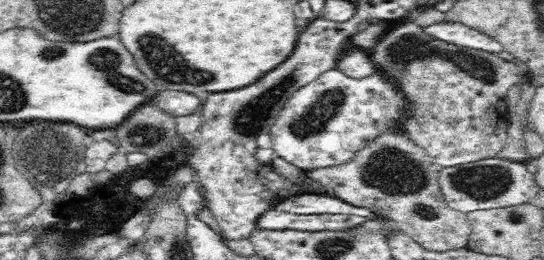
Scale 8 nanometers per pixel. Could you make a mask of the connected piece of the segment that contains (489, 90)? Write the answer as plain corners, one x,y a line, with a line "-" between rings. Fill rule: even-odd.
402,21
398,27
386,32
386,36
368,51
368,55
378,68
385,69
401,84
402,92
412,104
412,114
405,124
404,134
410,138
413,147
426,151
436,166
451,167
489,159
496,157
506,146
506,93
514,84
526,79
519,75
516,61
506,61
496,54
459,47
454,43
439,42
423,34
422,27
410,21

